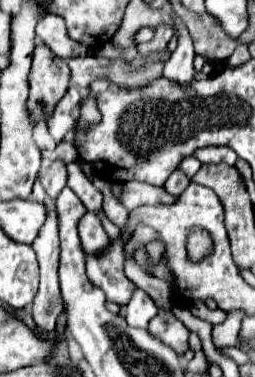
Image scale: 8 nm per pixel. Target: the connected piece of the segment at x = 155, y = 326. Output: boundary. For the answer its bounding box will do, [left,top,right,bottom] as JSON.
[147,310,189,354]

